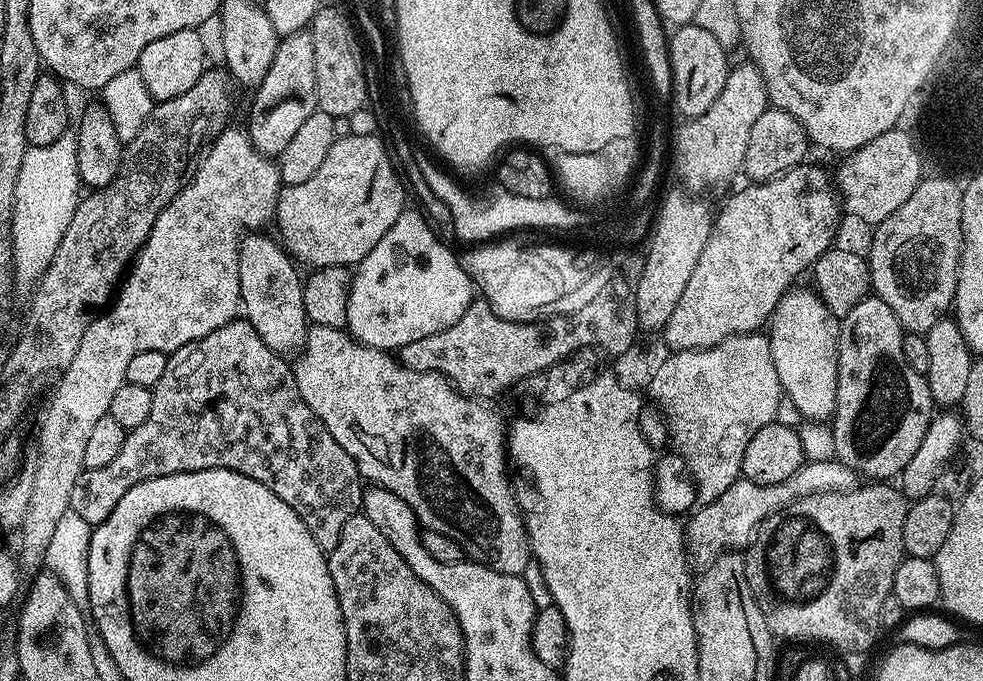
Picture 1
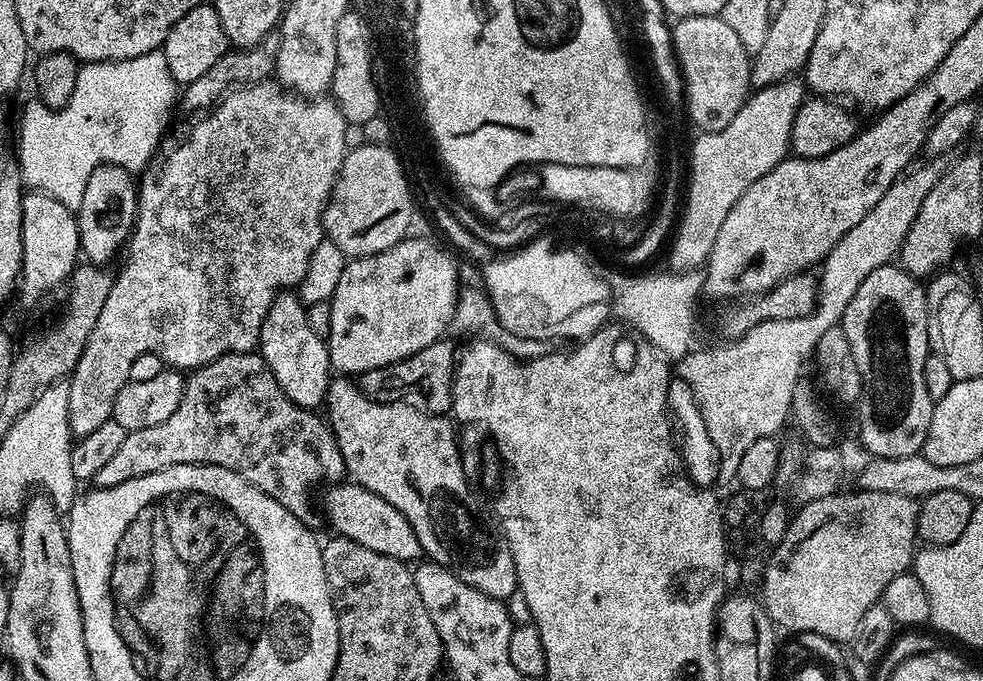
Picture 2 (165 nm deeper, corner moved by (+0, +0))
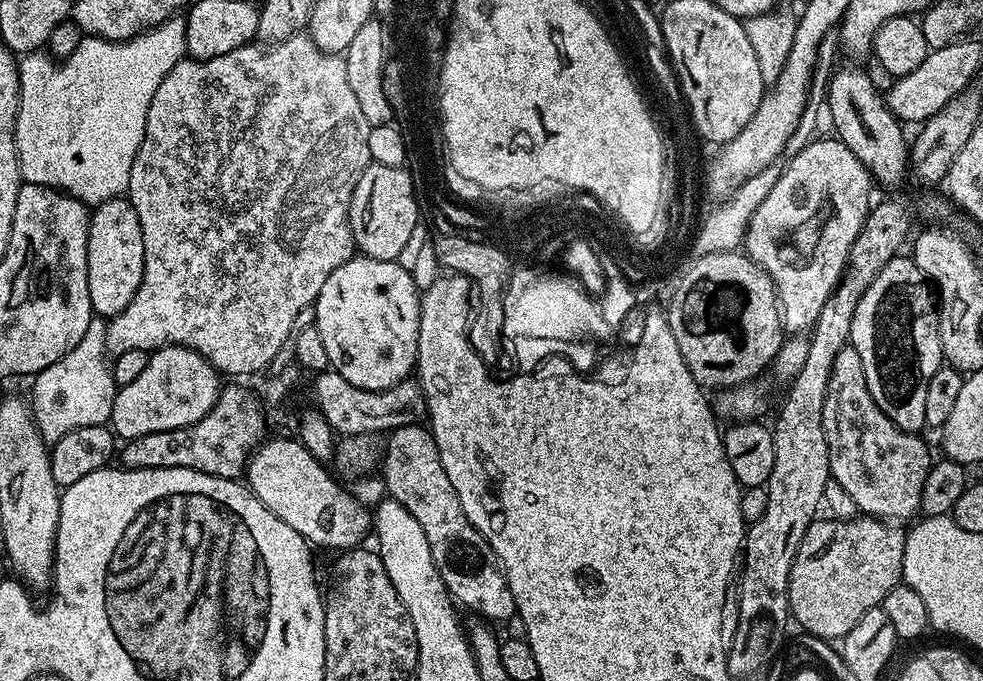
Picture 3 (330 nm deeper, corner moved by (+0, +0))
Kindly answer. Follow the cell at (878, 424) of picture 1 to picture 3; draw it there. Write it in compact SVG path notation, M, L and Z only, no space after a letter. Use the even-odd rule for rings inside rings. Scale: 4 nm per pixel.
M907 255L895 256L878 270L854 310L848 338L850 347L862 358L866 386L870 386L882 414L896 428L919 433L925 427L926 386L930 386L934 370L941 368L945 359L937 297L924 272Z

